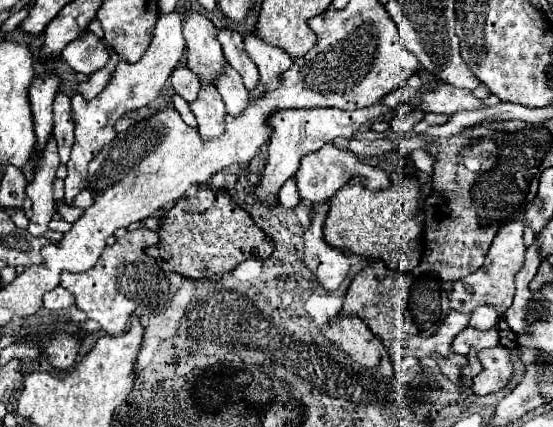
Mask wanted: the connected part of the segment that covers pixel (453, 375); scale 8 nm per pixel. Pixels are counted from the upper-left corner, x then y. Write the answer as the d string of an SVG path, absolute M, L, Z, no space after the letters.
M451 354L447 360L439 360L439 358L435 358L435 360L437 360L441 372L443 372L453 384L459 384L459 364L463 364L463 360L467 360L467 358L465 358L465 356L455 356L455 354Z

